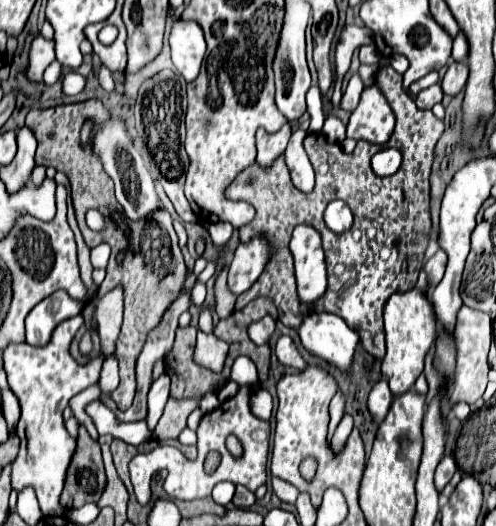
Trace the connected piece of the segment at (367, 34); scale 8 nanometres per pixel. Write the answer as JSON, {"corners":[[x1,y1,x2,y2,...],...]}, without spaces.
{"corners":[[345,26,343,28,337,50,335,50,335,76,337,76,335,90,341,90,341,80,349,68,353,50,361,48,363,44,371,44,371,42,373,42,373,34,365,26,363,28,359,28,359,26]]}

